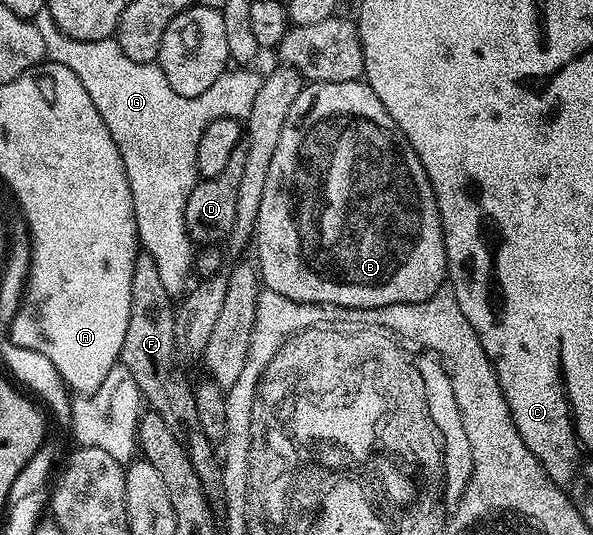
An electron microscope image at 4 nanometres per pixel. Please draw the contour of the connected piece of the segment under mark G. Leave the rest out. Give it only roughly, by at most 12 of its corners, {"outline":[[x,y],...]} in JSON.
{"outline":[[113,38],[57,42],[131,184],[140,249],[186,289],[185,223],[211,120],[248,118],[261,87],[229,68],[179,96]]}

